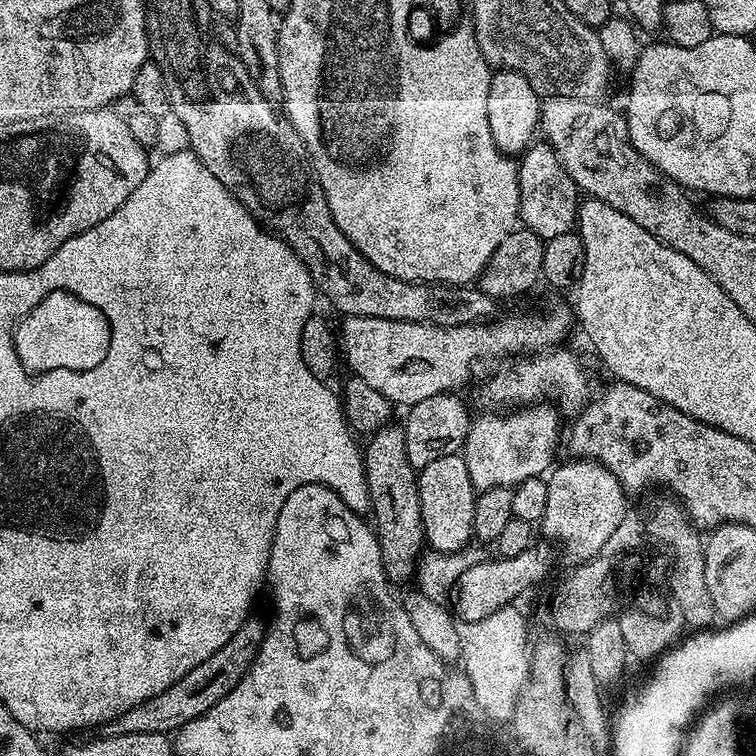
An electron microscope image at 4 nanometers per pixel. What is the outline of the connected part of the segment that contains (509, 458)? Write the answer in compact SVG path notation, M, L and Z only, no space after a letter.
M541 402L507 414L488 415L492 416L477 415L473 419L462 449L466 470L470 470L470 480L477 493L491 488L514 489L528 478L543 477L553 467L557 459L556 443L559 440L561 443L562 432L560 436L561 417L551 403Z

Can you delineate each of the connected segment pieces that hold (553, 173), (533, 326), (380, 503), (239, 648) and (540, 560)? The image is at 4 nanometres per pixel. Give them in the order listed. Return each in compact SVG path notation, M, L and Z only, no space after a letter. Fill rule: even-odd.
M533 142L519 157L520 165L520 220L545 241L558 238L558 234L573 231L578 224L578 209L582 203L574 178L566 174L566 166L547 142Z
M556 308L545 320L500 320L481 322L475 326L458 324L453 328L442 328L438 324L417 322L414 320L387 320L373 316L344 316L344 325L338 328L338 344L342 349L343 363L348 363L349 373L362 378L366 386L374 386L393 406L411 406L423 402L425 398L434 398L439 392L452 392L459 384L468 380L472 372L472 360L488 360L491 356L515 358L521 354L531 354L551 350L561 343L560 340L574 324L571 311Z
M392 427L379 428L367 437L368 445L365 443L362 448L364 473L366 474L366 486L368 487L370 512L371 515L376 515L374 531L376 539L380 542L382 562L388 579L392 582L397 582L396 580L411 581L416 575L416 565L426 548L424 527L422 526L422 506L418 502L418 470L414 466L410 466L410 462L406 458L403 427Z
M256 614L249 615L248 621L237 630L234 638L230 638L230 642L226 642L226 646L222 646L222 650L214 650L214 654L210 654L206 662L198 662L194 670L187 672L174 686L162 690L162 694L134 706L128 712L122 713L117 720L109 720L103 725L103 735L113 736L131 732L172 734L177 728L186 726L186 722L194 722L194 718L206 714L206 710L210 710L214 702L222 702L222 698L226 698L226 694L230 694L230 690L238 686L240 679L248 672L248 667L256 661L265 631L265 621L260 621Z
M548 542L543 543L533 543L532 547L522 550L522 554L514 554L514 558L481 559L480 563L470 566L470 570L461 574L460 581L456 583L454 589L454 601L456 600L454 608L459 619L467 622L486 618L499 608L509 607L516 602L527 588L542 583L556 560L555 554L552 553L553 545Z

